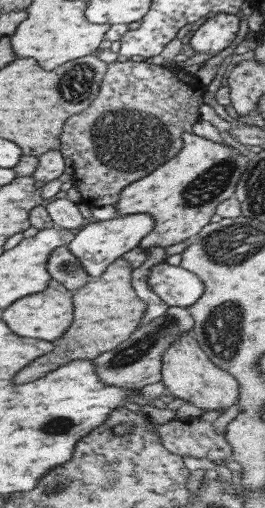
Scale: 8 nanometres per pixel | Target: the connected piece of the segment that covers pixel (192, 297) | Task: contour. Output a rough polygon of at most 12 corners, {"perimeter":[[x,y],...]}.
{"perimeter":[[154,265],[151,291],[169,307],[193,305],[203,284],[186,269]]}

